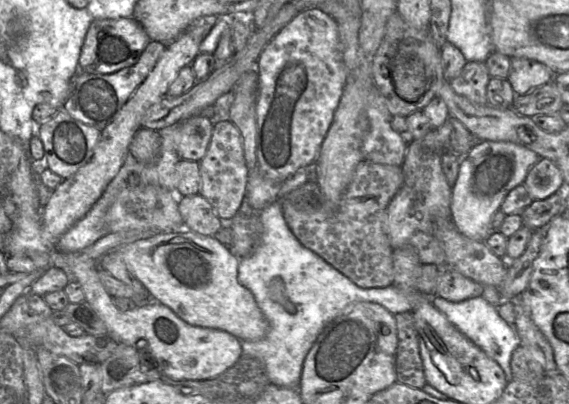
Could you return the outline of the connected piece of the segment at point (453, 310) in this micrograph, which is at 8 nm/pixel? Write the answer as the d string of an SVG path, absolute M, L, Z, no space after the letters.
M439 296L425 297L432 298L433 306L442 312L451 324L502 368L507 383L513 379L510 361L514 350L519 345L519 337L514 326L508 324L500 317L497 307L488 303L482 296L460 302L451 302Z

